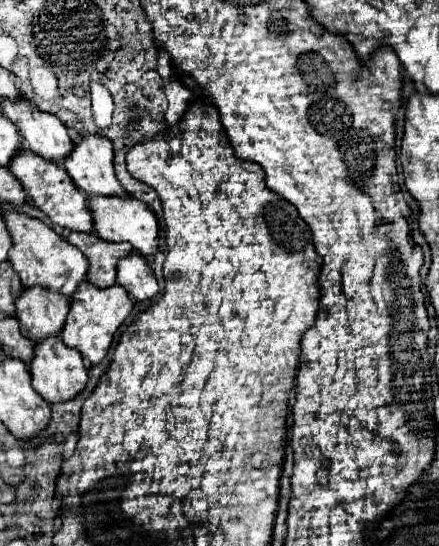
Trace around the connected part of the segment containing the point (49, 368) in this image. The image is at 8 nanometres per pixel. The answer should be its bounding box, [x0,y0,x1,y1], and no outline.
[28,337,88,403]

